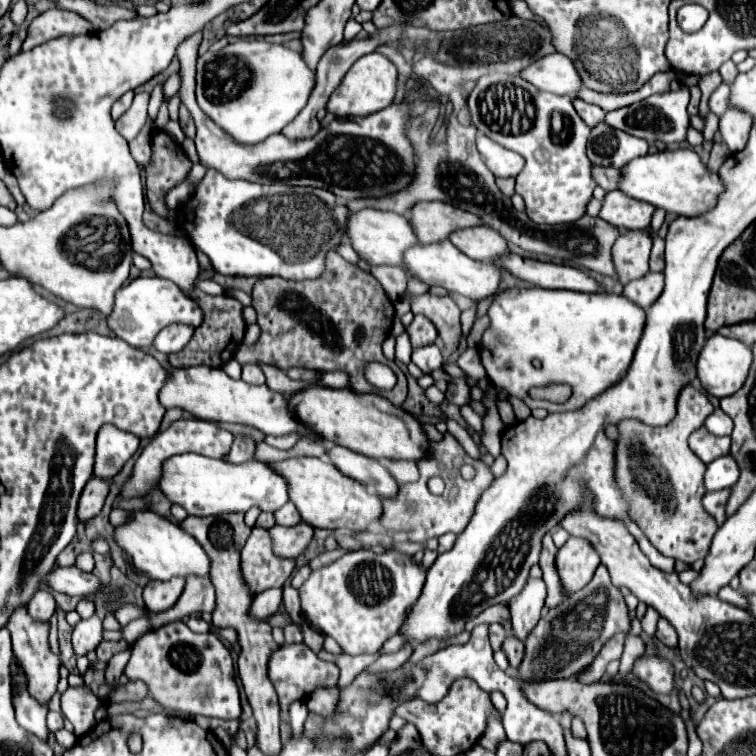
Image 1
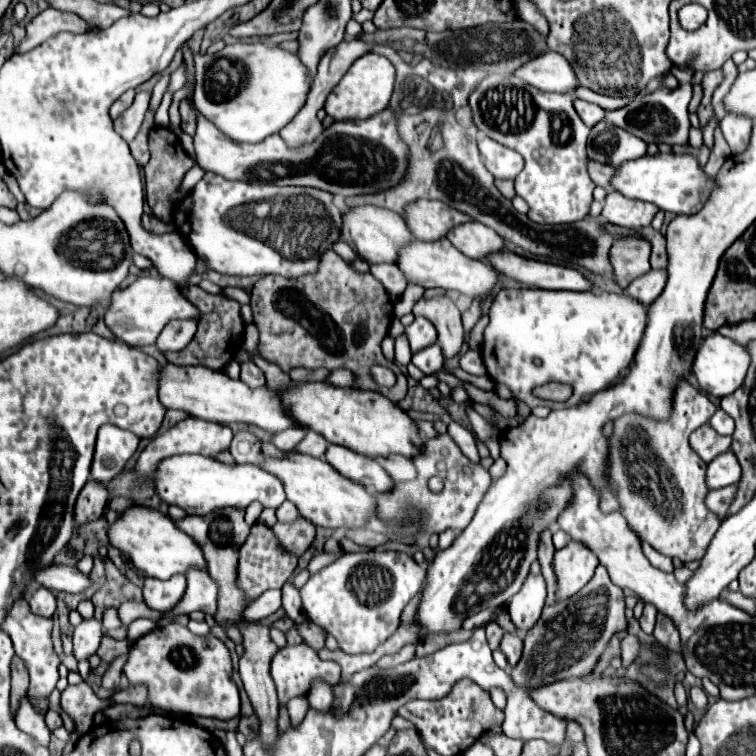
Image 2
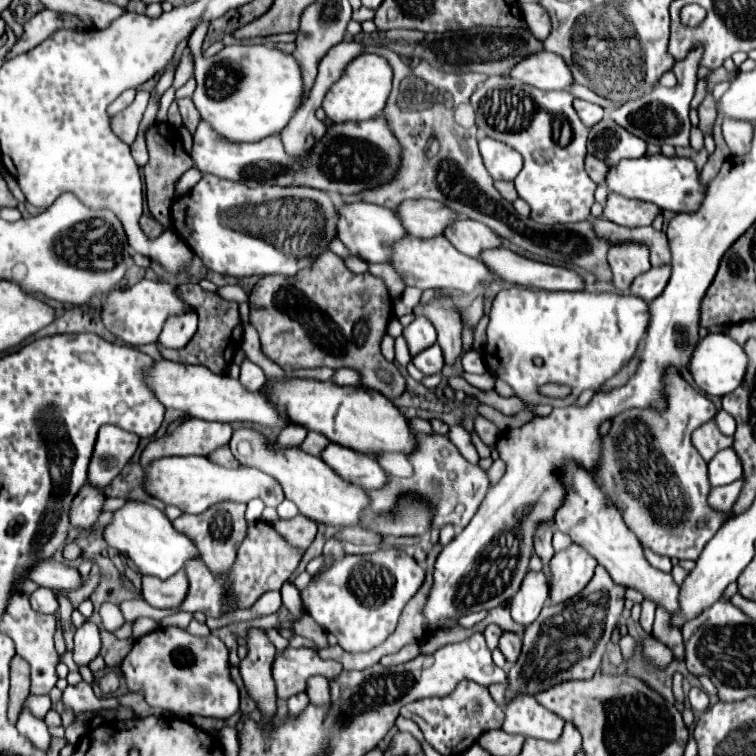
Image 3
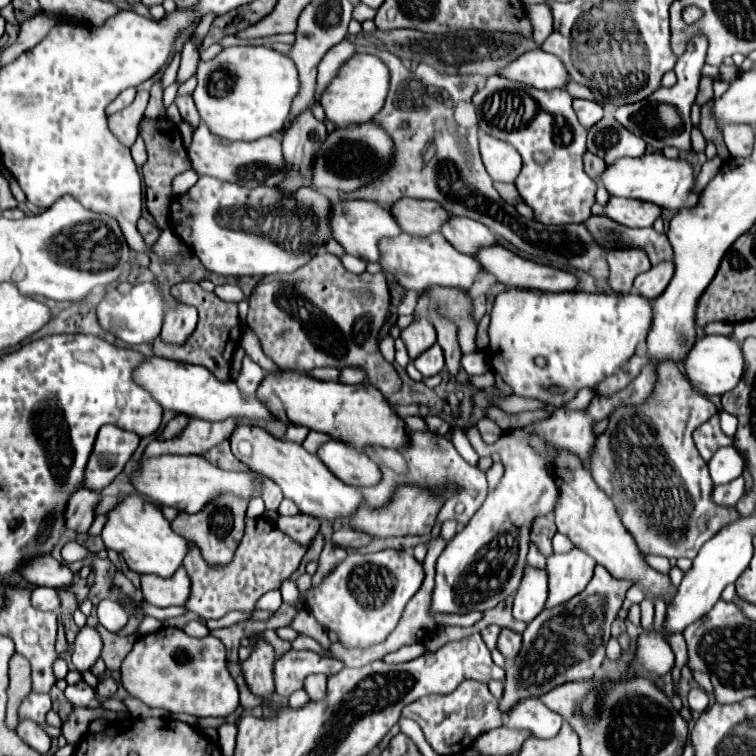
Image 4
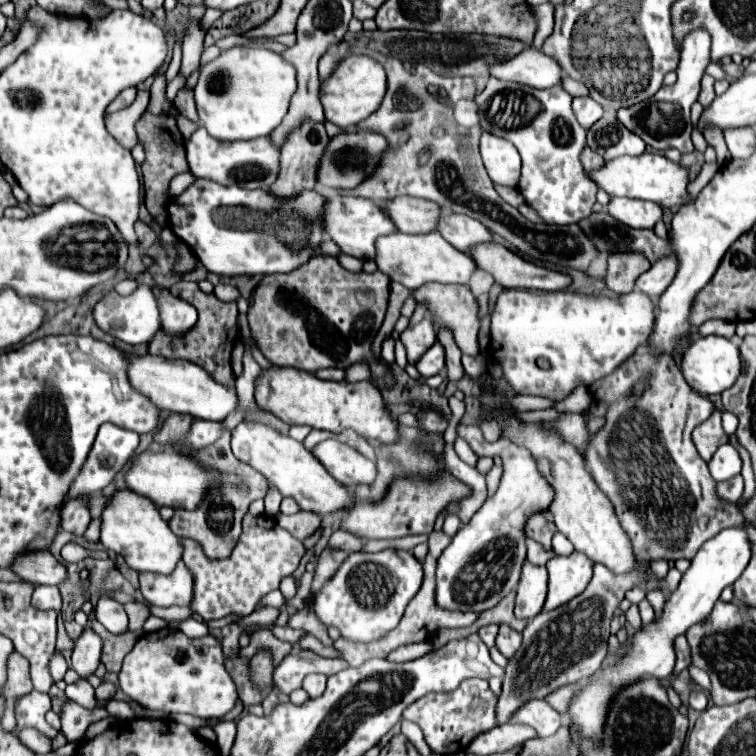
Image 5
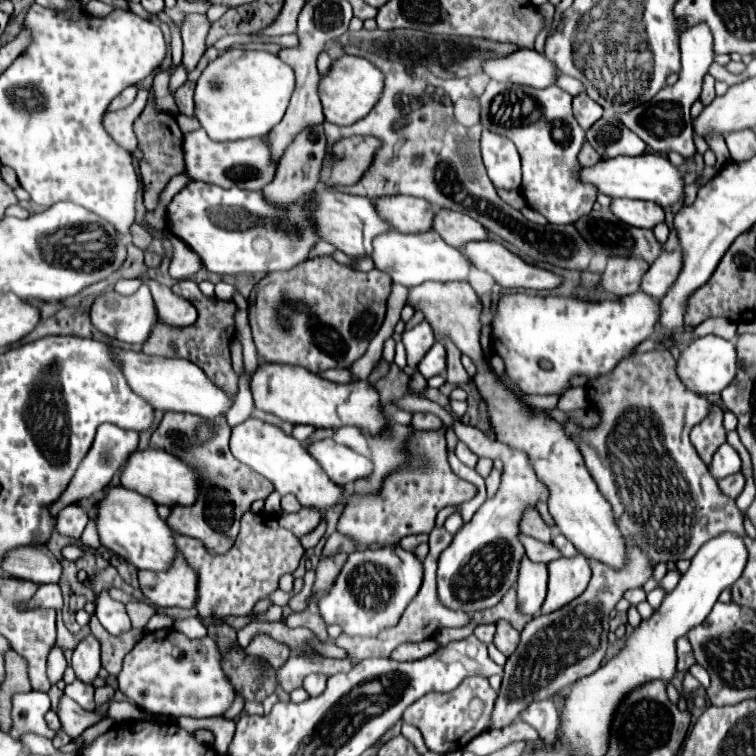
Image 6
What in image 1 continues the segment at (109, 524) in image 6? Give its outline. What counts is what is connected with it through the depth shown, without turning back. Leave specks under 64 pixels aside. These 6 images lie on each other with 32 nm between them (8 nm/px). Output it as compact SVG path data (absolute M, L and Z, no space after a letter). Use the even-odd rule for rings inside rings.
M134 510L128 518L128 522L114 526L114 542L126 552L128 558L132 558L132 566L154 580L170 580L174 576L208 576L210 572L210 560L204 554L204 550L194 544L196 540L188 536L182 528L172 524L168 518L158 516L152 510Z

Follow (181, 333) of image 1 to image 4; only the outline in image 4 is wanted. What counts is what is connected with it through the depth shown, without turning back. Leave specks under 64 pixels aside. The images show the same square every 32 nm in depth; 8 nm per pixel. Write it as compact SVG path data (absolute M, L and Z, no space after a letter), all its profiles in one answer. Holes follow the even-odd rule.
M178 304L178 308L170 308L164 316L164 326L162 326L162 338L166 342L174 342L174 344L182 344L182 340L192 334L192 330L196 328L196 308L188 306L188 304Z

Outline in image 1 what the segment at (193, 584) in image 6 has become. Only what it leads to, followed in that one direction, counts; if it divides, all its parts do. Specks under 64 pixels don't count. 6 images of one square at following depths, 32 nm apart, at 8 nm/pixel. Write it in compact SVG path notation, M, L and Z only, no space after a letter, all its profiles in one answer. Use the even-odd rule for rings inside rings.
M172 578L168 582L150 580L144 588L144 602L150 612L164 612L176 604L184 590L184 578Z

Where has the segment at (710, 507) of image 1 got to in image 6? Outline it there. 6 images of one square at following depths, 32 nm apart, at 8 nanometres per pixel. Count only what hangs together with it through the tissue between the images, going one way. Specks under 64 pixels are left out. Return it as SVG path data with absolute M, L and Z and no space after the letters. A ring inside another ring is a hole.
M736 472L724 480L718 482L720 484L720 490L726 494L726 496L732 496L732 498L738 498L738 494L744 490L744 484L746 484L746 478L742 472Z

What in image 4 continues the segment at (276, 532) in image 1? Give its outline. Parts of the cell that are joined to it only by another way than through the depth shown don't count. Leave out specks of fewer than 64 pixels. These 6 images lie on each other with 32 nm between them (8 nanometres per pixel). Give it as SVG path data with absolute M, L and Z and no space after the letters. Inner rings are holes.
M296 514L296 516L278 516L276 524L282 532L288 532L288 536L292 536L292 540L308 546L310 540L316 536L320 520L308 514Z

